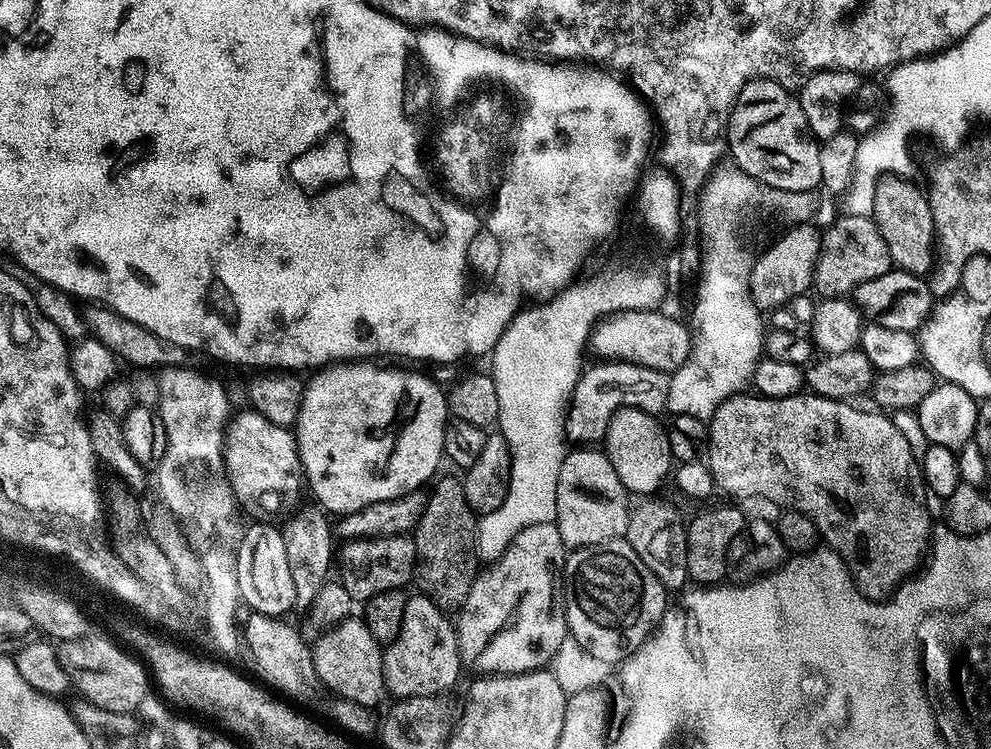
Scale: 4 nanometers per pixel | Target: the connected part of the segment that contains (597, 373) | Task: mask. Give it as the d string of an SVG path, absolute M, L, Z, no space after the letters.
M627 360L600 363L604 364L588 366L581 371L566 404L564 434L576 446L592 446L603 441L610 418L614 418L620 408L641 408L643 412L660 414L668 407L668 376L665 373Z

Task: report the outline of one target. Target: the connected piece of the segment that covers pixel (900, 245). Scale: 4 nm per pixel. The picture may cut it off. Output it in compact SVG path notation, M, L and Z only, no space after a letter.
M883 176L875 188L874 210L871 216L886 242L886 250L890 250L893 265L901 272L927 277L934 267L934 249L938 244L936 223L930 210L927 191L923 187L919 188L918 185L912 183L916 182L903 176Z

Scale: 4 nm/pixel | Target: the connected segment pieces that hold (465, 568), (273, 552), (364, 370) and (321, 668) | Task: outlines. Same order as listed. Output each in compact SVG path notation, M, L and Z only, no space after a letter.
M437 475L431 481L426 492L424 509L421 512L420 520L417 521L414 529L416 542L416 571L415 575L420 576L419 591L430 597L436 605L445 610L463 609L466 598L472 589L472 583L478 575L478 553L476 551L476 525L478 523L477 513L466 502L464 485L461 477Z
M252 522L248 529L243 529L242 535L239 537L236 545L236 569L238 570L238 590L240 591L241 601L246 605L249 604L249 609L258 614L266 614L267 616L278 616L281 618L287 617L288 611L293 611L296 608L296 595L294 594L294 577L290 574L290 562L286 562L286 542L284 541L283 531L279 527L276 528L272 522Z
M332 362L309 376L294 435L307 491L316 495L315 503L325 513L336 518L354 514L372 503L421 491L437 475L436 467L445 459L444 427L450 413L445 389L431 375L379 368L376 362Z
M363 619L343 620L341 624L335 624L329 632L324 633L312 648L312 661L316 667L317 681L336 692L334 694L337 697L344 697L372 710L386 696L382 645L372 637Z

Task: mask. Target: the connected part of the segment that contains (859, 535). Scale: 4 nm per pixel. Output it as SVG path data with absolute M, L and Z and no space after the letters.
M737 394L730 399L724 400L722 406L713 414L707 425L708 440L706 463L712 477L716 479L716 487L722 493L729 492L732 496L743 498L745 496L761 496L770 498L770 502L800 512L807 516L811 527L820 531L820 536L827 547L833 548L848 568L852 576L852 583L860 595L868 600L883 600L889 595L890 590L895 589L899 581L905 579L906 574L913 571L912 564L919 565L920 548L927 549L930 544L930 523L928 524L928 500L930 493L922 483L922 464L913 452L912 448L904 443L902 430L894 426L894 422L883 411L871 410L867 412L864 408L855 408L855 403L848 400L831 400L825 396L815 394L797 394L794 396L783 396L782 398L770 398L759 394Z

